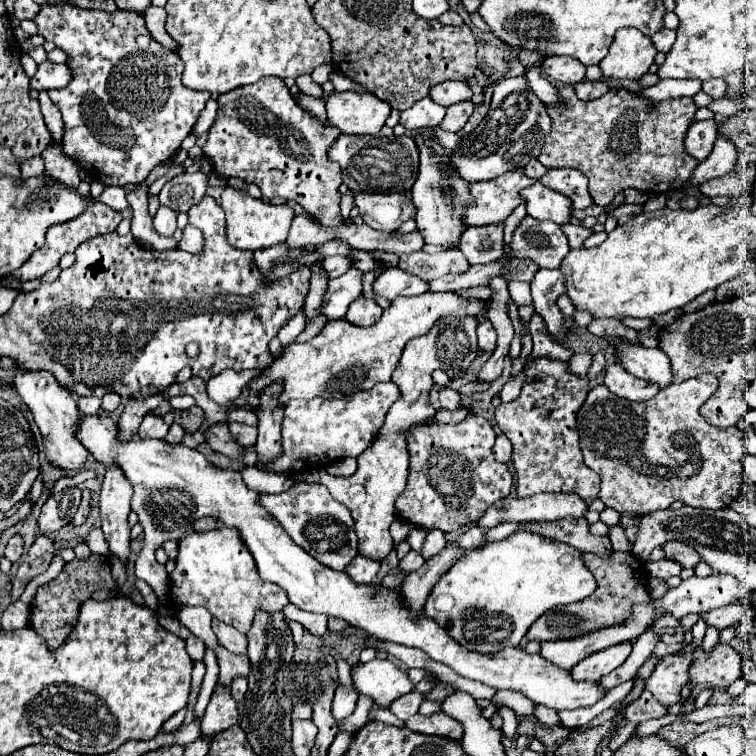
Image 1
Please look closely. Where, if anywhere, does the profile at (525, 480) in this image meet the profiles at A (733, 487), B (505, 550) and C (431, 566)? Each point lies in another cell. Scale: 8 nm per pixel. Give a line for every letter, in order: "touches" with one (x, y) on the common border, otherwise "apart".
A: touches (580, 447)
B: apart
C: apart

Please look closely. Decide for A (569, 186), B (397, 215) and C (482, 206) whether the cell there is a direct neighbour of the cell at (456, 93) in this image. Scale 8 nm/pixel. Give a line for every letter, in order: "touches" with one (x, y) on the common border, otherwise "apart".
A: apart
B: apart
C: apart

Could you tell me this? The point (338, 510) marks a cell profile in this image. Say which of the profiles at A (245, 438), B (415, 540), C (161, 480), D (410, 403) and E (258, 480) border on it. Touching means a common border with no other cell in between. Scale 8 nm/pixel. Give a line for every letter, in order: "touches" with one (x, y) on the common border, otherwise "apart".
A: apart
B: apart
C: touches (292, 539)
D: touches (338, 502)
E: touches (277, 492)

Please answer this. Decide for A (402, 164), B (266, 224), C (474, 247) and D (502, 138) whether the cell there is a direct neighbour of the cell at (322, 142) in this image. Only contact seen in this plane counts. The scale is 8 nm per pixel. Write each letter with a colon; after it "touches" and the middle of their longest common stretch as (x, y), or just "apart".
A: touches (333, 160)
B: touches (272, 201)
C: apart
D: apart

